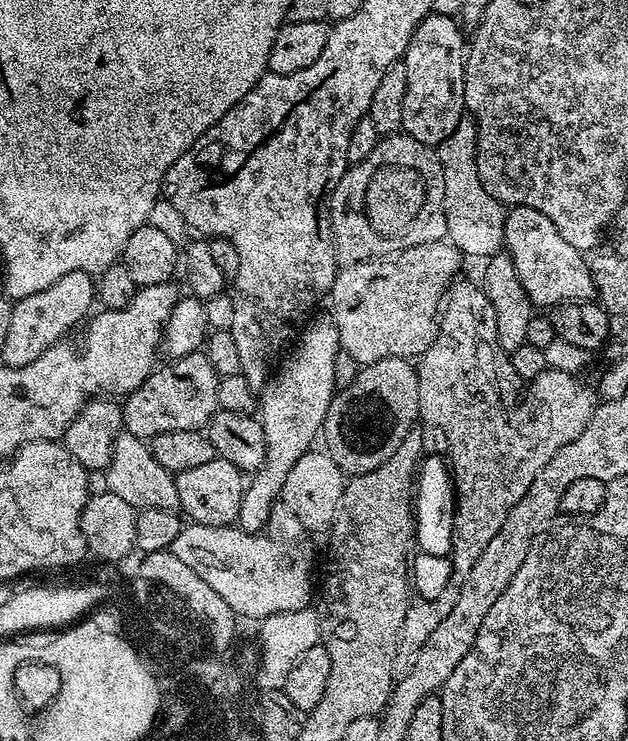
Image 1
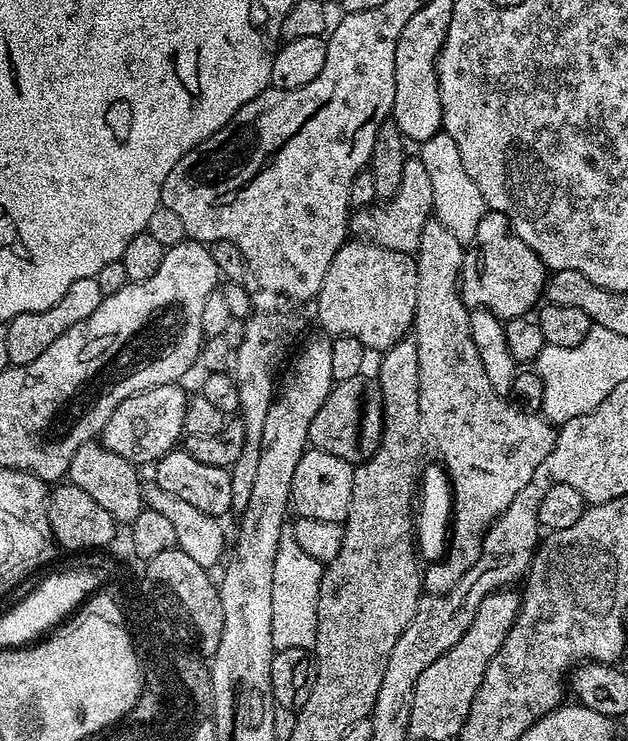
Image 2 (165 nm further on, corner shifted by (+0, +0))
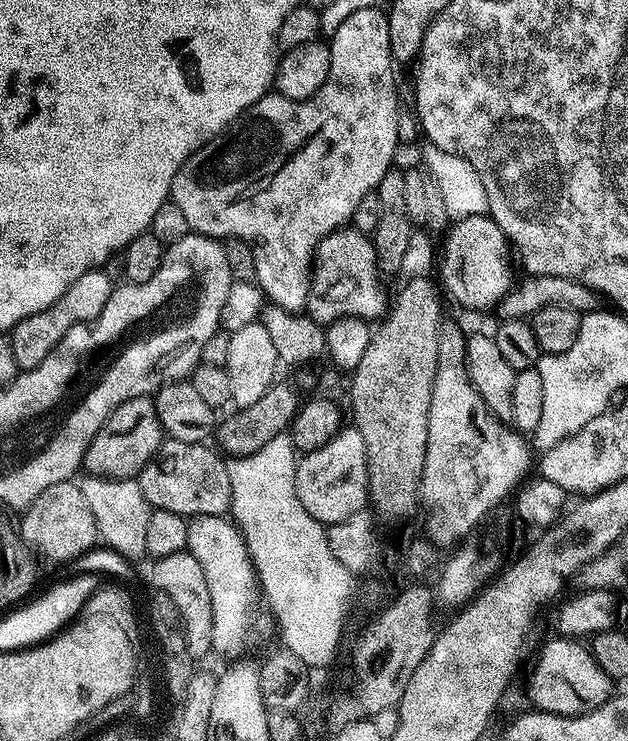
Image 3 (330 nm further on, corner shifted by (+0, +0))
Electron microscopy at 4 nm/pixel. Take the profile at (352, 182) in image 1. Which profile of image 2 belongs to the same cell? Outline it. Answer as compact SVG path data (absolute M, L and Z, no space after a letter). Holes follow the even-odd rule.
M408 158L404 161L402 186L398 186L398 190L389 200L375 206L355 209L350 216L350 232L353 237L376 244L380 248L412 254L420 247L423 227L433 212L430 174L426 172L426 166L422 166L419 158Z

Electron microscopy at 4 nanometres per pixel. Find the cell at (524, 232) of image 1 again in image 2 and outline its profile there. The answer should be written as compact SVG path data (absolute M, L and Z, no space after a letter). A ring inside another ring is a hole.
M488 210L485 211L482 222L478 222L474 238L467 245L459 285L460 297L469 309L485 308L487 312L495 314L499 320L513 320L515 316L529 315L533 311L531 308L535 309L541 303L546 292L546 269L538 254L512 231L508 219L500 212Z

